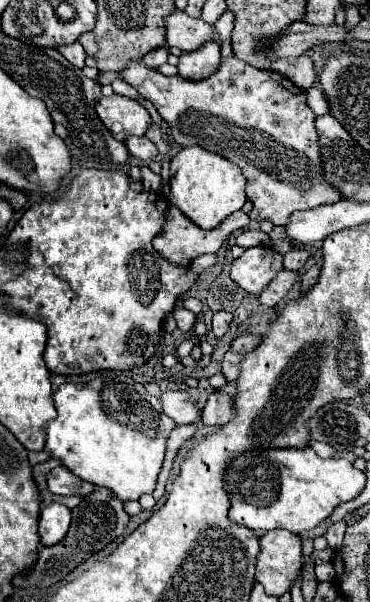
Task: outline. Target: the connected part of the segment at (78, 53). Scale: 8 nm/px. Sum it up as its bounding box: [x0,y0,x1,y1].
[58,42,86,68]

